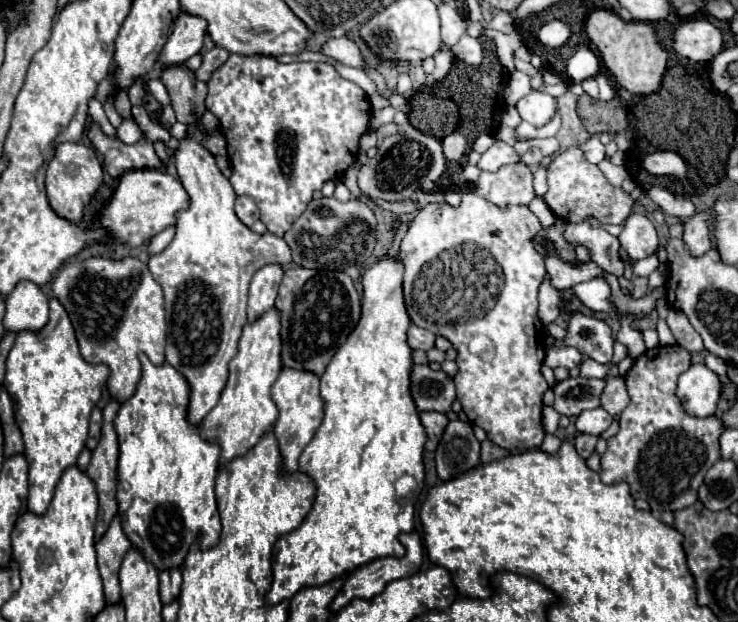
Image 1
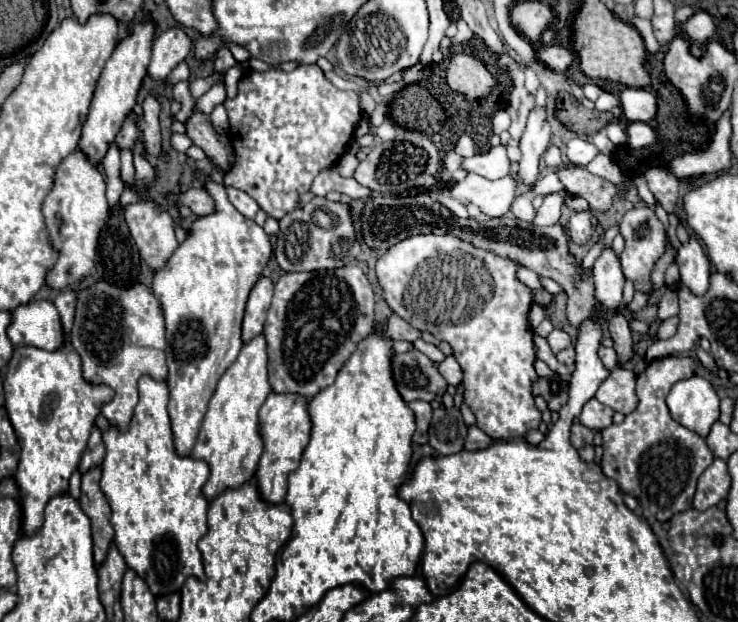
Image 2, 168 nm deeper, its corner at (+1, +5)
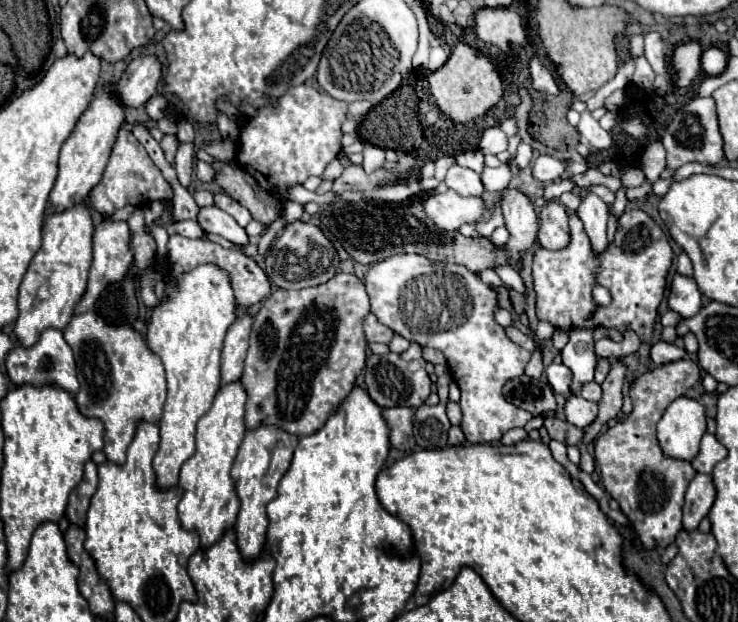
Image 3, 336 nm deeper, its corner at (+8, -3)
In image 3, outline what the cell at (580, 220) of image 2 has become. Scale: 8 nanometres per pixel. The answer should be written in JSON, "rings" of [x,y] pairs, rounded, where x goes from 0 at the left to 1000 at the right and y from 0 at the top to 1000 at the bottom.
{"rings":[[[741,323],[733,336],[728,384],[738,400],[763,400],[771,391],[768,339],[757,323]]]}

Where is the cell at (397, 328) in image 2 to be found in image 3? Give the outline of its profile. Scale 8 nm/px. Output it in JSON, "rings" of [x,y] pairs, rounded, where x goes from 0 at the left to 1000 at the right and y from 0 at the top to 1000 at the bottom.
{"rings":[[[497,503],[497,510],[492,513],[492,532],[495,532],[495,545],[503,551],[503,548],[511,548],[511,551],[527,551],[530,542],[533,542],[533,532],[514,519],[511,510],[505,503]]]}

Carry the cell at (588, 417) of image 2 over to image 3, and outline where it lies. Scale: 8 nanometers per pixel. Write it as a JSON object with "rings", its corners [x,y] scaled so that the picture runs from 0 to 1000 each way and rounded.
{"rings":[[[787,635],[768,638],[766,648],[766,674],[787,690],[793,690],[798,680],[804,680],[809,670],[809,648],[790,641]]]}

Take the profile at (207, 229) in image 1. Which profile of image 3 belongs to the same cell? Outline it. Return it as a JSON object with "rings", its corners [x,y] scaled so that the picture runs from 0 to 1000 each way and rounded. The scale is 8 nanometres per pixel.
{"rings":[[[272,426],[245,442],[240,461],[232,461],[229,445],[224,445],[224,471],[229,481],[207,497],[199,532],[199,555],[215,571],[226,606],[226,645],[215,677],[218,709],[207,735],[215,786],[237,783],[245,748],[264,728],[264,683],[283,661],[297,629],[299,558],[308,529],[318,516],[318,477],[310,445],[291,426]]]}

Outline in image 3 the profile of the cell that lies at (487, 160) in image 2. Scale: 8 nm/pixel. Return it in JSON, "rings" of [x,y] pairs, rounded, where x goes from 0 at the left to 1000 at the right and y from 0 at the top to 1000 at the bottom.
{"rings":[[[614,265],[614,268],[606,275],[603,294],[606,294],[606,301],[611,301],[614,307],[619,307],[625,317],[649,317],[649,314],[654,310],[652,281],[644,278],[644,275],[638,275],[638,272],[622,268],[622,265]]]}

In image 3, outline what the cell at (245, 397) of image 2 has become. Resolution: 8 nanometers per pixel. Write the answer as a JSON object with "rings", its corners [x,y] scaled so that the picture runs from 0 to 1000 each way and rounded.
{"rings":[[[324,613],[310,616],[294,629],[289,654],[267,680],[267,725],[259,738],[248,744],[243,760],[243,838],[248,850],[264,854],[270,860],[275,883],[294,873],[310,850],[318,847],[324,802],[310,757],[318,741],[321,722],[332,703],[332,641],[335,632]]]}

